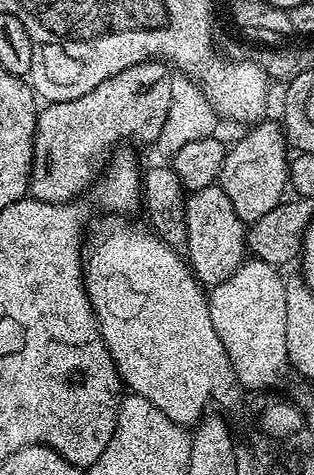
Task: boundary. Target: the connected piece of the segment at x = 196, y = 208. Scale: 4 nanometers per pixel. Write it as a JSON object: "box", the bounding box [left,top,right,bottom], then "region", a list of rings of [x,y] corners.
{"box":[185,184,248,288],"region":[[[218,184],[190,191],[186,200],[185,228],[188,229],[188,248],[185,258],[200,283],[212,288],[228,281],[244,263],[248,253],[247,226],[239,219],[237,212],[233,212],[229,196],[225,196]]]}

